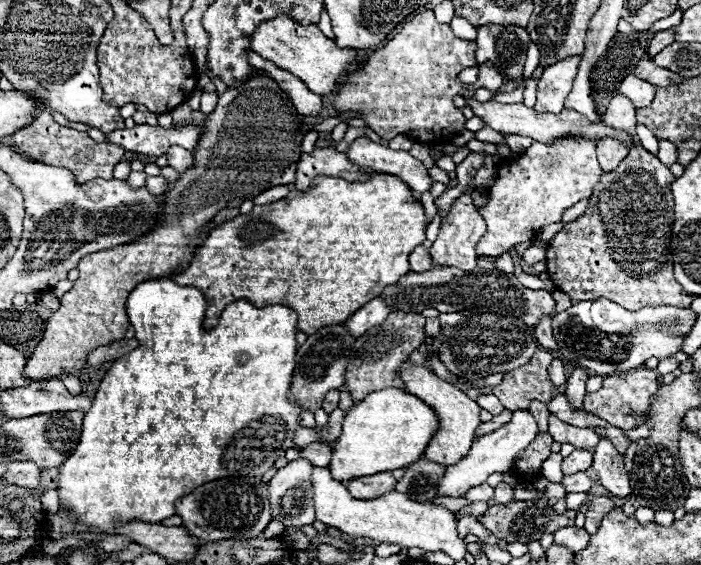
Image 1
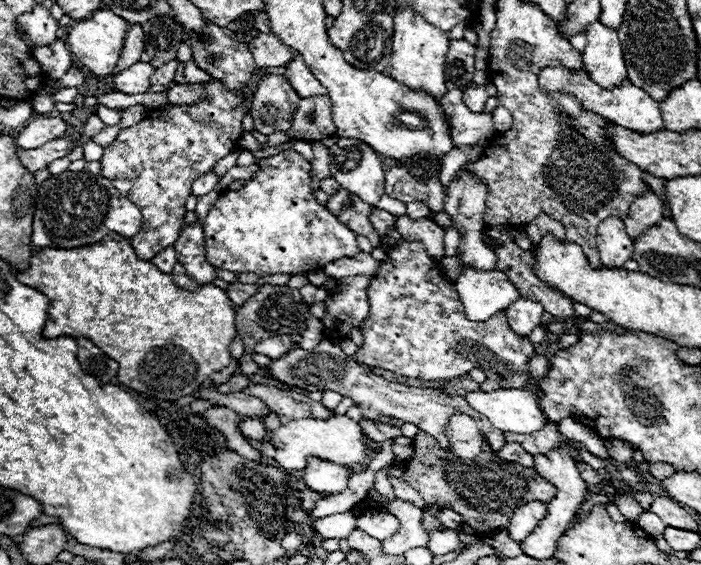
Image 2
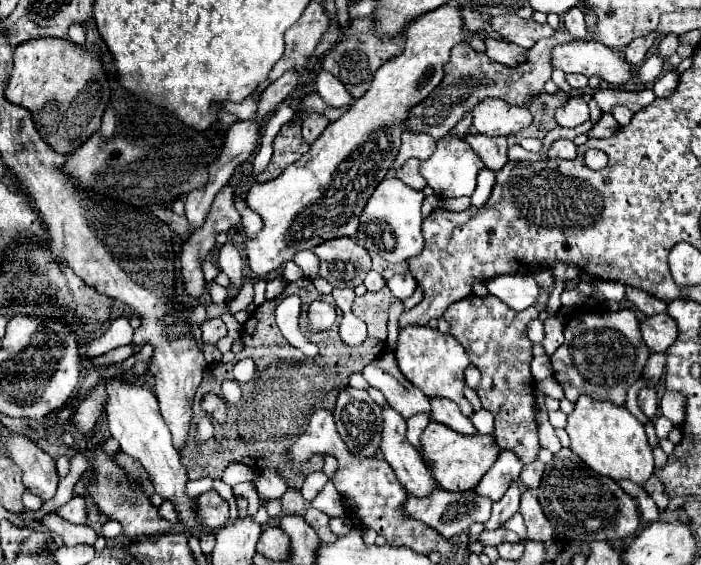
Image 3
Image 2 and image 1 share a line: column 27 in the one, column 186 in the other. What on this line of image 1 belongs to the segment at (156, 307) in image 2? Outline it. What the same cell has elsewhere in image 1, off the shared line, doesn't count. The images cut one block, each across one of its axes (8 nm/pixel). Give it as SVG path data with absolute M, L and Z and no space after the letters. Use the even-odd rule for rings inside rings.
M374 172L358 182L318 176L304 192L294 190L278 202L254 206L252 212L238 214L234 220L212 228L204 244L196 250L192 264L172 276L172 280L182 286L196 286L204 292L208 300L204 322L208 328L218 324L222 310L230 302L246 298L256 306L282 304L294 308L298 312L298 330L314 334L322 326L346 322L360 306L380 296L386 286L408 274L408 256L426 240L426 226L428 220L422 202L414 198L414 190L406 186L406 182L392 174Z

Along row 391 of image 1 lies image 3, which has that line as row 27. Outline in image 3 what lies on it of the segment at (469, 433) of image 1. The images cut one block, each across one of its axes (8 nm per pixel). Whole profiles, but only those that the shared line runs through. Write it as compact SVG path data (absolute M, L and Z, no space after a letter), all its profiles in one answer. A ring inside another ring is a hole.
M440 6L436 10L430 10L422 16L418 16L414 22L406 26L406 48L402 54L390 58L384 62L374 78L370 88L354 100L354 104L344 112L336 122L330 122L324 134L310 146L310 150L294 164L290 164L278 178L270 182L256 182L248 194L246 202L248 206L260 214L264 220L264 228L256 234L254 240L246 242L246 254L248 254L248 266L254 272L256 278L264 278L268 272L280 268L284 262L292 260L292 256L302 248L310 250L326 240L342 238L342 236L354 236L358 230L358 218L372 196L374 188L388 176L390 166L394 164L394 158L398 156L400 136L406 132L406 118L412 106L422 102L442 80L444 70L442 66L450 58L450 50L454 44L468 40L474 50L484 52L484 44L474 38L466 38L462 34L462 16L460 10L454 6Z

